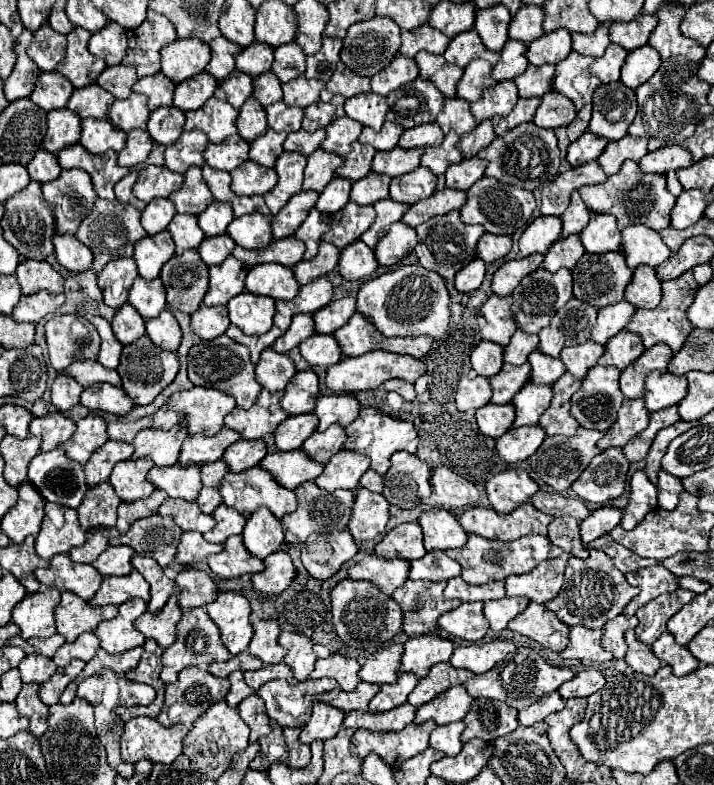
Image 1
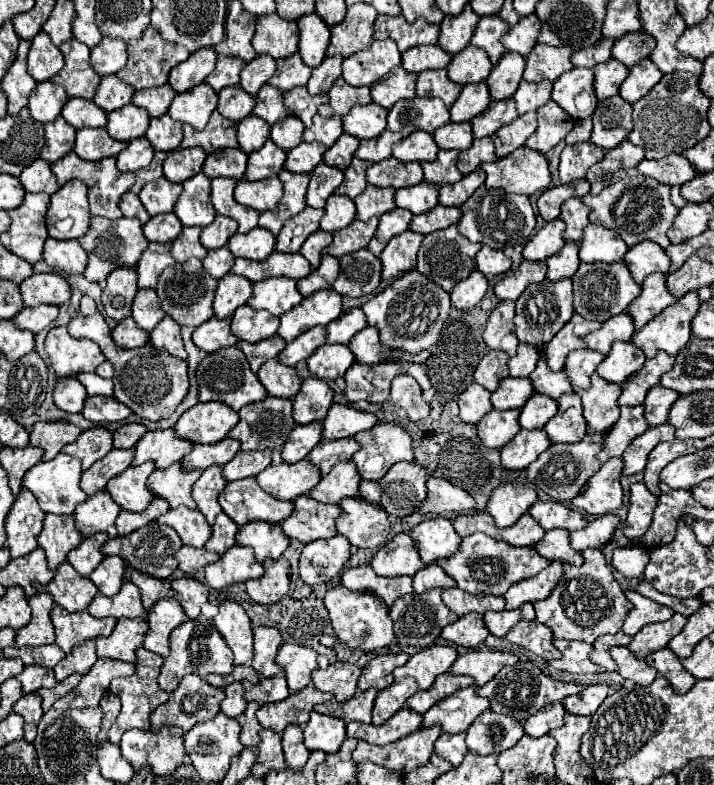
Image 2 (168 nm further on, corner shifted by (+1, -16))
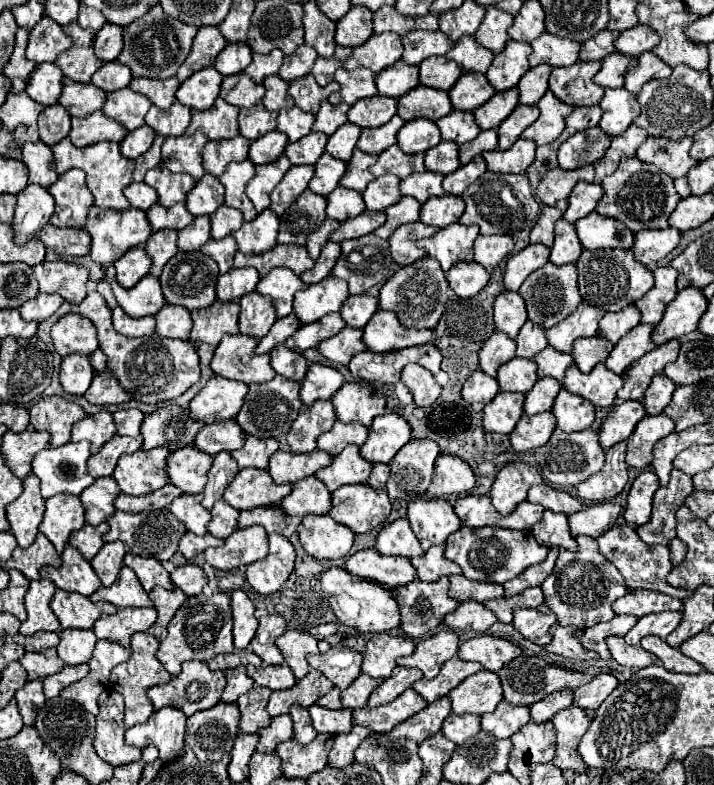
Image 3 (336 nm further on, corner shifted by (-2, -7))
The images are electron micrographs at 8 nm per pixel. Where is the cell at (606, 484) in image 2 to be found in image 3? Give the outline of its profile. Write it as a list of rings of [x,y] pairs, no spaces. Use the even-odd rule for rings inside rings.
[[[624,441],[616,443],[606,451],[604,467],[576,487],[576,493],[580,499],[592,501],[592,503],[608,501],[608,499],[614,499],[624,489],[628,481],[624,451],[626,451]]]

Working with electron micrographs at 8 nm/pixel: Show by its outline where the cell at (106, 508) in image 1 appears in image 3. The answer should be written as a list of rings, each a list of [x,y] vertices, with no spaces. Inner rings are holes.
[[[114,477],[96,479],[88,489],[80,493],[80,501],[86,509],[86,521],[90,525],[100,525],[114,513],[114,499],[120,487]]]

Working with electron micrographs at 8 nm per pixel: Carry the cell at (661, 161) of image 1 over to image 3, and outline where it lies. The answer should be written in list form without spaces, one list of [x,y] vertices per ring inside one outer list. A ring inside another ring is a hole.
[[[646,137],[646,141],[636,151],[636,157],[640,161],[656,165],[672,179],[678,179],[688,175],[688,171],[698,165],[698,161],[692,159],[688,153],[690,147],[692,147],[692,137],[684,137],[680,141],[664,137]]]

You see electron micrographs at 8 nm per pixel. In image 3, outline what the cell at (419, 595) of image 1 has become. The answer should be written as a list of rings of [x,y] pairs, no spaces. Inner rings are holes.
[[[448,577],[434,583],[416,579],[404,587],[396,587],[392,595],[400,607],[400,627],[412,639],[428,635],[442,623],[446,613],[458,607],[458,601],[448,597]]]

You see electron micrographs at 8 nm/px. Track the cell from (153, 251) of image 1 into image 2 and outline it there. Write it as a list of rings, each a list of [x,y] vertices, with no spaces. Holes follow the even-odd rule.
[[[151,242],[149,248],[141,254],[141,260],[135,266],[137,278],[139,278],[139,288],[155,288],[161,272],[167,266],[175,264],[169,248],[171,248],[171,244]]]

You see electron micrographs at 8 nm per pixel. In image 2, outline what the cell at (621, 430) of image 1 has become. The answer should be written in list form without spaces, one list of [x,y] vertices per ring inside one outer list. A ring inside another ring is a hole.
[[[633,406],[633,408],[621,408],[621,418],[617,424],[605,434],[603,440],[603,450],[599,452],[599,462],[607,462],[609,458],[621,458],[621,454],[627,450],[627,446],[643,434],[649,428],[645,416],[643,416],[643,406]]]

